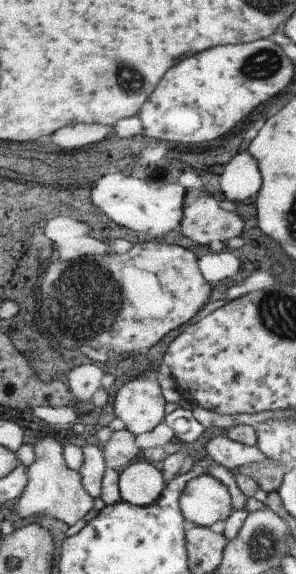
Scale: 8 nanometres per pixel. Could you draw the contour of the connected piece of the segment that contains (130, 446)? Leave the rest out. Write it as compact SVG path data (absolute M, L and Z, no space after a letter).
M126 426L114 432L102 448L107 467L113 468L119 473L130 465L141 450L137 443L137 436Z

